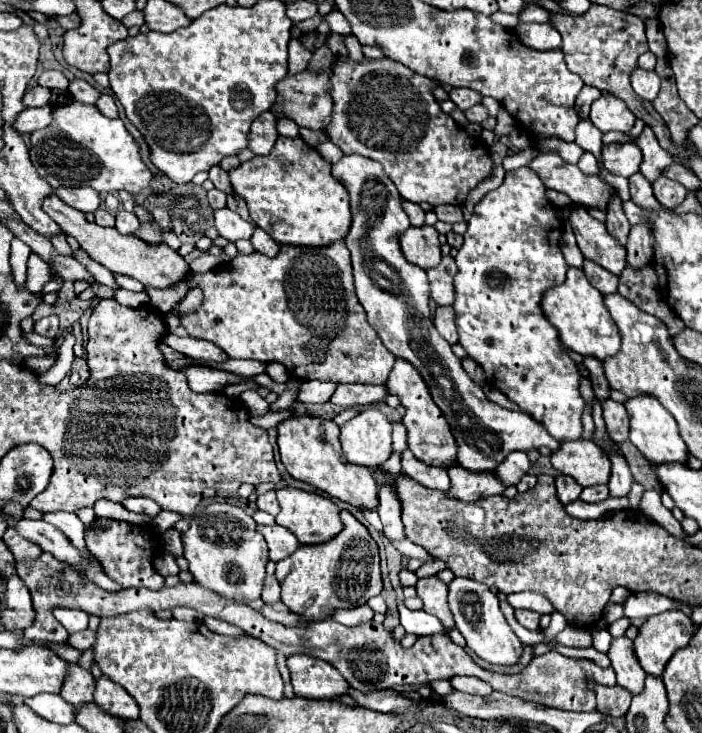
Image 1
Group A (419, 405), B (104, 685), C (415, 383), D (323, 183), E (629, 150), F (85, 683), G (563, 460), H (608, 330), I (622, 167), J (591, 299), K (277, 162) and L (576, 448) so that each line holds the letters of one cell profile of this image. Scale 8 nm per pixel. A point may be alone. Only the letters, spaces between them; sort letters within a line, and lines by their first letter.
A C
B
D K
E I
F
G L
H J

